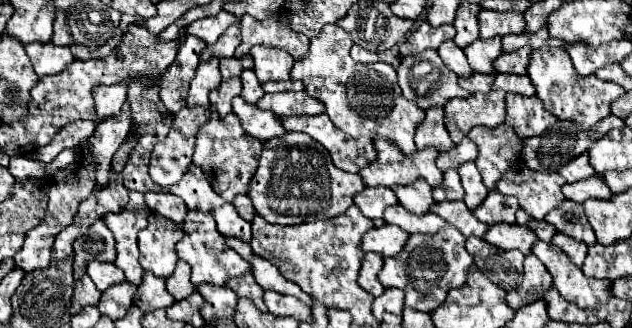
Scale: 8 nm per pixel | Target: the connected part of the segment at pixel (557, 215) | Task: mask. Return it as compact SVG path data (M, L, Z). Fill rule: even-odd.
M565 200L559 208L551 210L545 220L551 222L557 228L557 232L563 232L579 242L585 242L587 246L593 246L597 242L591 226L583 214L583 204Z

